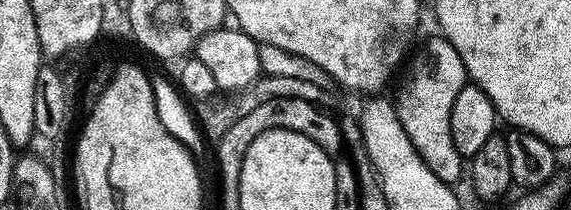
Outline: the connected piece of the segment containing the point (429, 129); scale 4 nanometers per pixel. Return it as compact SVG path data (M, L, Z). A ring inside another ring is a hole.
M435 34L416 52L413 53L414 61L413 56L409 61L410 73L396 99L400 126L404 126L404 134L408 134L428 170L432 170L440 182L453 186L464 171L464 157L452 142L452 105L456 103L456 94L460 94L468 82L466 67L460 54L456 54L456 46L441 34Z

